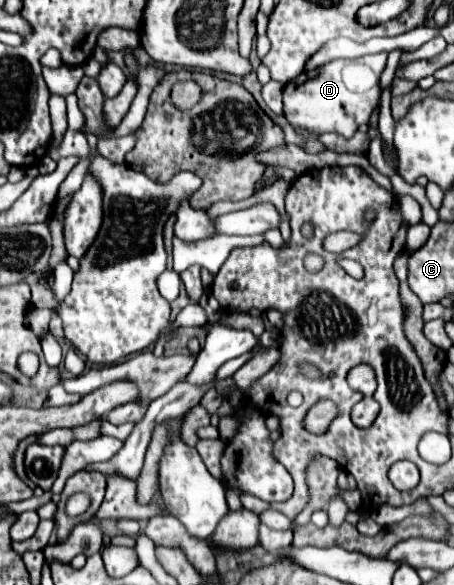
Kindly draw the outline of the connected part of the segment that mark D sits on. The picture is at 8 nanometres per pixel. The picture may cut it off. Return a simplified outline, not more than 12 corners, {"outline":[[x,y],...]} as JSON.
{"outline":[[388,53],[284,85],[292,125],[350,139],[378,107]]}

